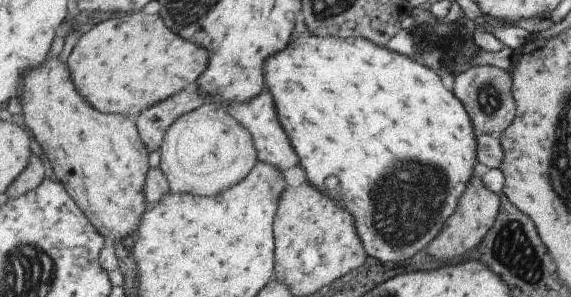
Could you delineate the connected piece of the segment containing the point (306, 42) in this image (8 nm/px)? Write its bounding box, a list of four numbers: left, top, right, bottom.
[264,35,479,262]

